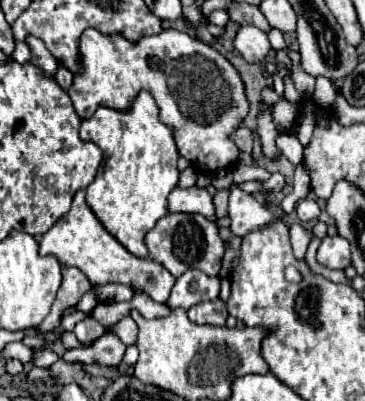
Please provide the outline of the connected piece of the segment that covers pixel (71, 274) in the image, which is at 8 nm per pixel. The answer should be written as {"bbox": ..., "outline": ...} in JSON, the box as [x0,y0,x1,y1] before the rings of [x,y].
{"bbox":[39,266,93,332],"outline":[[[63,266],[63,282],[61,282],[61,288],[57,292],[57,298],[53,302],[53,308],[49,312],[49,316],[43,320],[43,324],[39,326],[39,330],[43,332],[49,332],[49,330],[55,330],[59,326],[59,320],[61,320],[61,314],[67,310],[67,308],[73,308],[79,298],[89,290],[93,288],[87,280],[87,276],[79,270],[79,268],[69,268],[69,266]]]}

